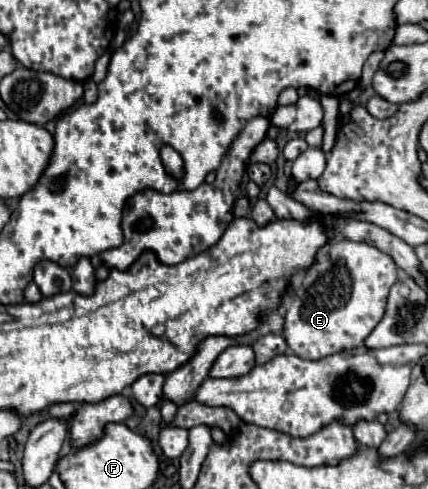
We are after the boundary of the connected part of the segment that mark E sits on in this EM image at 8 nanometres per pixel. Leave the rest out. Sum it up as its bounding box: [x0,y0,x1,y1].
[284,238,398,360]

